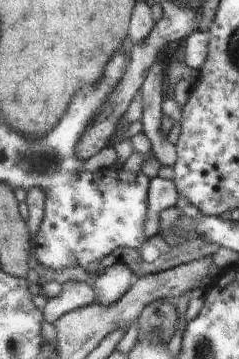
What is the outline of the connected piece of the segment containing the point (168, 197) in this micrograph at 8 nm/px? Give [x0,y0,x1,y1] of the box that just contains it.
[149,176,179,237]

